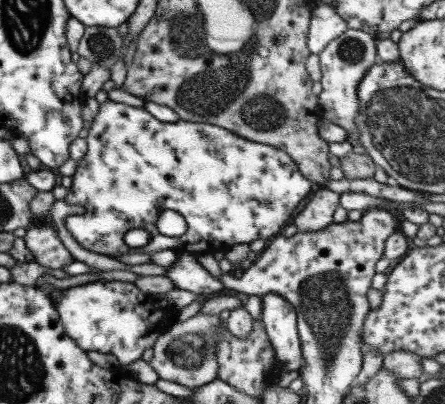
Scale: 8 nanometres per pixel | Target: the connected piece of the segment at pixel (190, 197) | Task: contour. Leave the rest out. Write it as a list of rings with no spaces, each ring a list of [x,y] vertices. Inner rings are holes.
[[[107,100],[105,103],[100,104],[95,119],[87,126],[85,142],[88,143],[87,153],[83,156],[83,159],[77,162],[76,171],[72,175],[73,185],[69,188],[69,193],[64,200],[64,203],[68,205],[83,207],[85,212],[67,215],[67,217],[65,217],[65,226],[76,241],[85,249],[109,257],[117,257],[118,255],[126,253],[153,254],[156,251],[163,251],[164,249],[173,249],[183,254],[198,255],[201,252],[210,252],[213,254],[218,250],[226,250],[237,244],[250,244],[252,241],[255,241],[255,239],[263,239],[265,241],[269,239],[269,237],[278,235],[283,231],[285,223],[289,221],[289,217],[293,215],[293,211],[295,211],[296,207],[299,207],[303,198],[311,191],[312,181],[309,181],[309,179],[299,171],[297,163],[281,148],[265,145],[265,143],[248,141],[217,125],[202,125],[201,123],[185,122],[182,120],[176,123],[164,123],[155,119],[145,108],[131,107],[131,105],[125,105],[125,103],[117,103],[117,101]],[[165,209],[176,211],[185,218],[187,231],[181,235],[181,237],[167,237],[157,231],[157,219],[159,214],[165,211]],[[135,228],[145,229],[150,233],[150,240],[147,245],[132,248],[125,243],[125,233]]]

